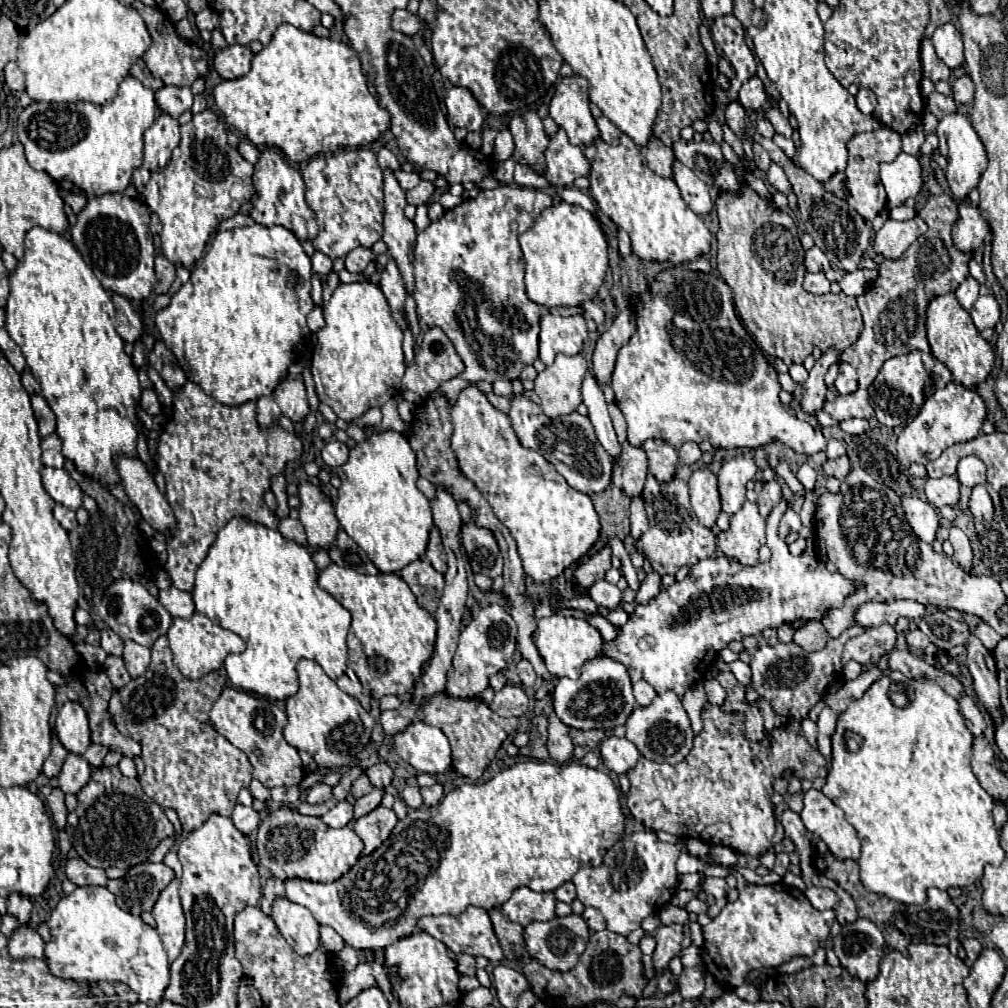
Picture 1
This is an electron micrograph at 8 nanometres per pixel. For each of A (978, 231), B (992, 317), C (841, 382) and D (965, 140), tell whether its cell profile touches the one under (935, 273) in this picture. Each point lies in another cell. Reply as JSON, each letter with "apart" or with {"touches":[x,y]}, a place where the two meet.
{"A":{"touches":[952,237]},"B":"apart","C":{"touches":[857,378]},"D":{"touches":[954,197]}}

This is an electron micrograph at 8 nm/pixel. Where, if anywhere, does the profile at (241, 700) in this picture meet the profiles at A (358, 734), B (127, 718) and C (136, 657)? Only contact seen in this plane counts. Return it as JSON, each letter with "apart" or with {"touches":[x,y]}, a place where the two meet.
{"A":{"touches":[283,734]},"B":{"touches":[225,736]},"C":"apart"}

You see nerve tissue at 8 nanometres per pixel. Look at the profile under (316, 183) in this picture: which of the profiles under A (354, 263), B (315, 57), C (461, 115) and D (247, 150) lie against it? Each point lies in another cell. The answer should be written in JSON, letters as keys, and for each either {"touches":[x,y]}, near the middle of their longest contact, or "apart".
{"A":{"touches":[355,248]},"B":{"touches":[335,151]},"C":"apart","D":"apart"}

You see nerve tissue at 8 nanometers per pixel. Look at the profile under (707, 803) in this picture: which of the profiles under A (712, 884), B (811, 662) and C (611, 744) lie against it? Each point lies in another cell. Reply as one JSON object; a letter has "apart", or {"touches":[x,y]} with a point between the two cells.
{"A":"apart","B":{"touches":[793,716]},"C":{"touches":[634,765]}}

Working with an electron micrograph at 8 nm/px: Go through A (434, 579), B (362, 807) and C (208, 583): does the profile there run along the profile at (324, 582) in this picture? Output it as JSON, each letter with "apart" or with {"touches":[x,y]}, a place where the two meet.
{"A":{"touches":[414,594]},"B":"apart","C":{"touches":[344,608]}}

